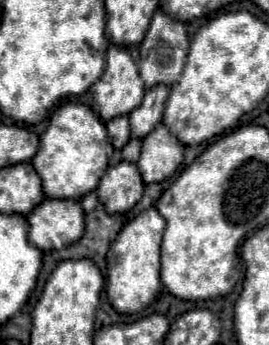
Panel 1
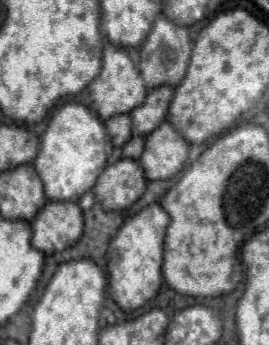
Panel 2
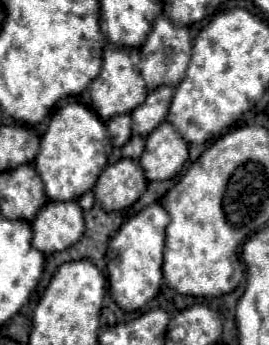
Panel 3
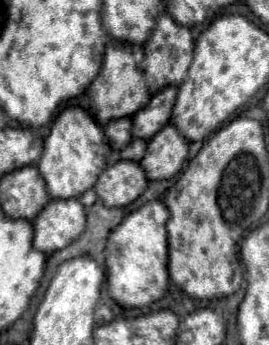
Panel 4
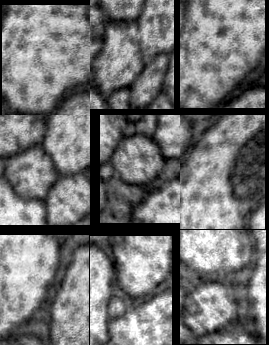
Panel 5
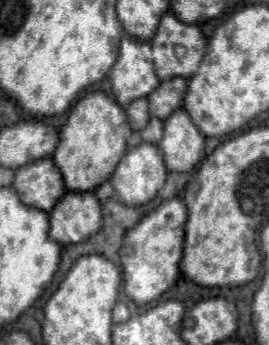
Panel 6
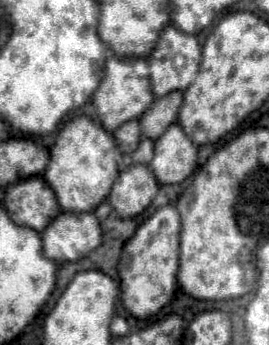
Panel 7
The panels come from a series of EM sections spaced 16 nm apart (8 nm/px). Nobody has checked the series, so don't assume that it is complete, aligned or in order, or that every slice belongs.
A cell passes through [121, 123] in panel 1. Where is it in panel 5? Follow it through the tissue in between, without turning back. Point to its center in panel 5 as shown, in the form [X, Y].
[119, 103]

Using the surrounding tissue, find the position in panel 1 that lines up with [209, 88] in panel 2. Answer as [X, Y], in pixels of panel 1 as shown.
[209, 89]

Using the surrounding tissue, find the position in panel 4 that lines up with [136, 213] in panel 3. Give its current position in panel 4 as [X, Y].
[137, 209]

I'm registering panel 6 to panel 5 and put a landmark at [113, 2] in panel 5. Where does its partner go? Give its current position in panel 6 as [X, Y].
[128, 16]

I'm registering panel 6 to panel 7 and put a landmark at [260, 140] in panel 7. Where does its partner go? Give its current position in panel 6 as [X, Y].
[267, 138]

